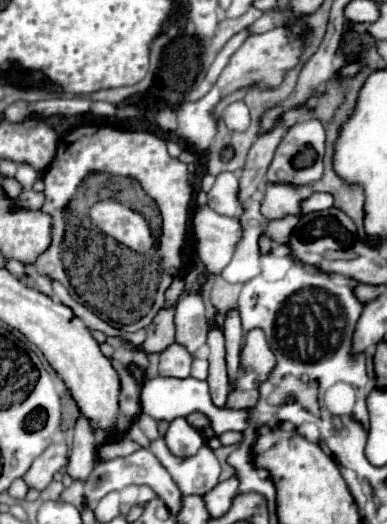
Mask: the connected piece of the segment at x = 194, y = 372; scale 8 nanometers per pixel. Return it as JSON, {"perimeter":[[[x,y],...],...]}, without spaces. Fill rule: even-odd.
{"perimeter":[[[193,358],[193,364],[191,364],[191,376],[197,378],[197,380],[205,380],[205,378],[207,378],[207,368],[209,368],[207,360],[197,360],[197,358]]]}

